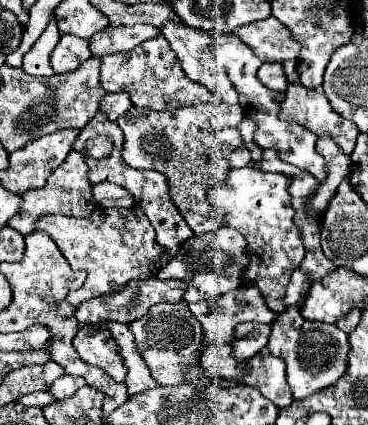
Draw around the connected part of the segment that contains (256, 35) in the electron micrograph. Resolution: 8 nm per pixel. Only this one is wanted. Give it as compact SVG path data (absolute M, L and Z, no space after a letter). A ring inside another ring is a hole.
M275 16L237 28L233 34L241 38L263 62L297 58L301 50L291 30Z

